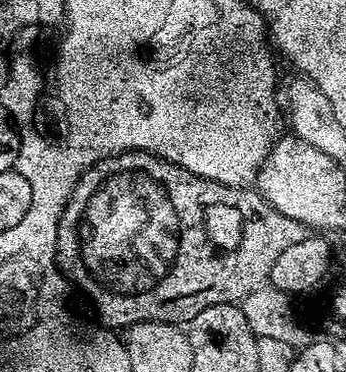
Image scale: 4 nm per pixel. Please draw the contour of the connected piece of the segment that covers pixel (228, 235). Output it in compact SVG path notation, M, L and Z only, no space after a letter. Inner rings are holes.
M127 150L95 162L93 166L83 170L75 181L74 190L71 191L70 198L67 199L66 206L62 210L62 219L58 221L56 265L65 277L67 274L86 293L86 298L94 305L94 310L102 321L99 323L103 327L125 328L137 322L189 324L196 316L200 316L200 312L204 312L204 308L212 304L241 303L244 298L259 289L269 279L272 264L276 264L276 259L287 248L292 248L292 244L300 244L300 240L307 237L307 226L288 220L280 212L276 212L276 208L267 204L257 189L213 182L196 176L191 170L185 170L175 162L169 162L168 159L160 158L156 154L145 150Z

